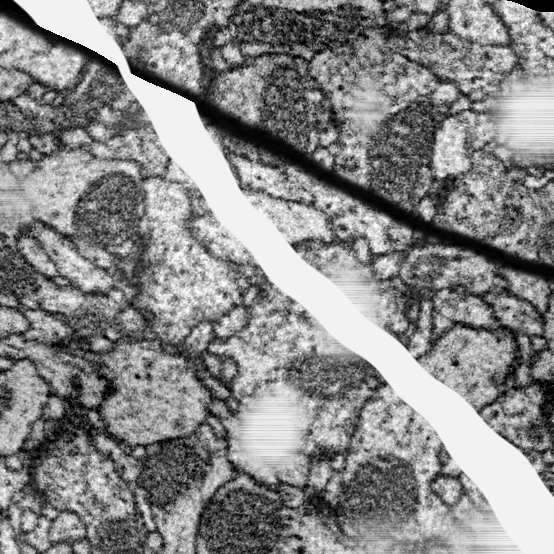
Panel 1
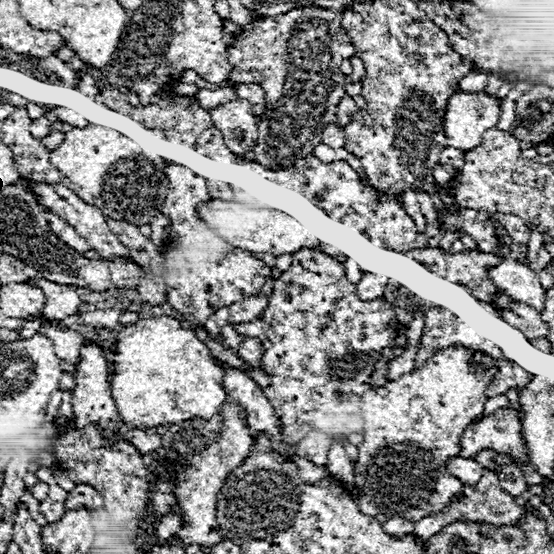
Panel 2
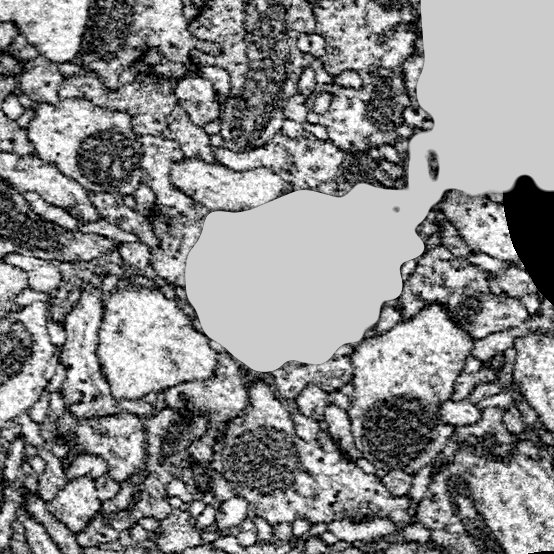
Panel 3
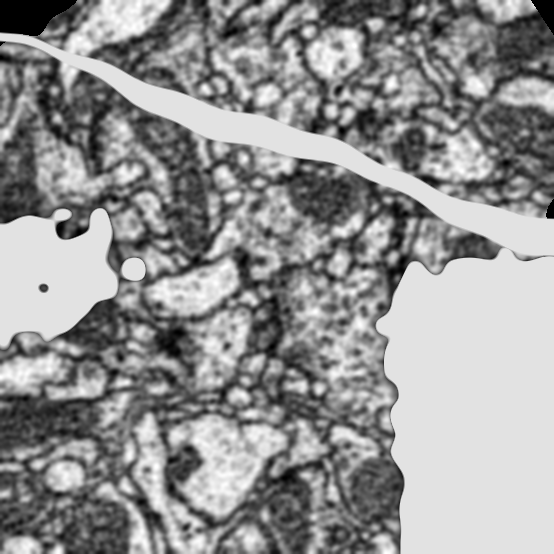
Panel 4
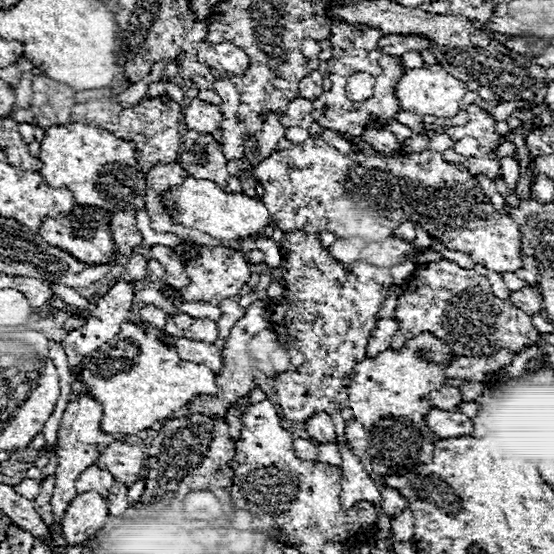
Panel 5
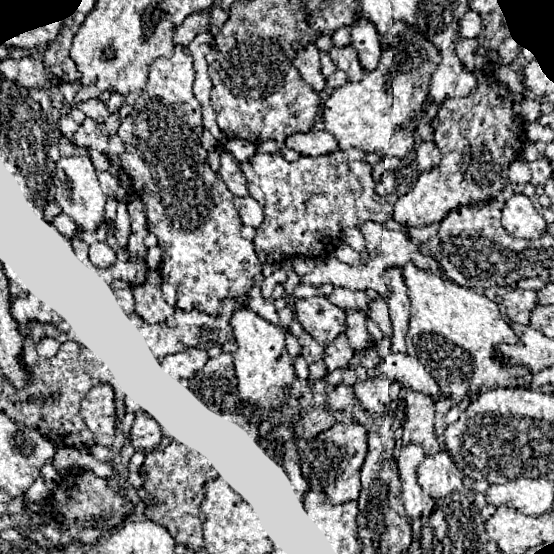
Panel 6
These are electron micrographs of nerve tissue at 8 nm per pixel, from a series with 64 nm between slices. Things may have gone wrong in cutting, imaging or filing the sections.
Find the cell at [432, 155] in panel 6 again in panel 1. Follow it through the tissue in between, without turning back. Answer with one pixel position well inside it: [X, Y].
[294, 497]

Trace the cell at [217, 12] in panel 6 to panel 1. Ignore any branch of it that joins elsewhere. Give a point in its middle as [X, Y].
[516, 314]

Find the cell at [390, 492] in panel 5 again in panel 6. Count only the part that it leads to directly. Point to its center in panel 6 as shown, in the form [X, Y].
[471, 23]

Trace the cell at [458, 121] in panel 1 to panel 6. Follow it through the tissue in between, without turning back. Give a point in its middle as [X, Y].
[79, 195]

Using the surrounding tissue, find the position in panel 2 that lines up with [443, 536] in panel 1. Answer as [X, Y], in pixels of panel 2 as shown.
[464, 516]

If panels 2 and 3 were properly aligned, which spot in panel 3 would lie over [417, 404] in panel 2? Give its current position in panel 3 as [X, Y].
[410, 353]

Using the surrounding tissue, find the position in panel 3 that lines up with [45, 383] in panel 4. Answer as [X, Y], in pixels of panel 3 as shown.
[34, 192]

